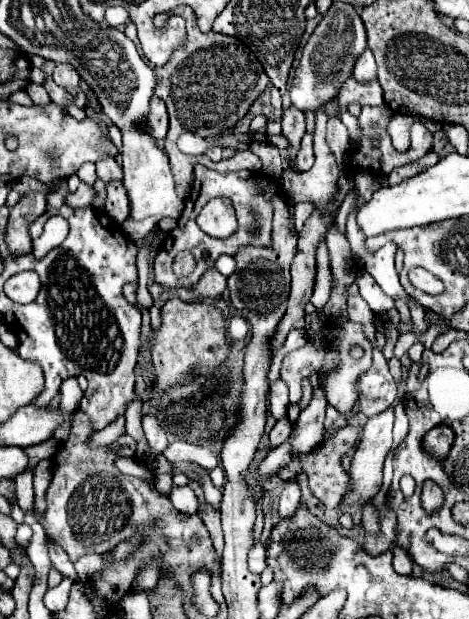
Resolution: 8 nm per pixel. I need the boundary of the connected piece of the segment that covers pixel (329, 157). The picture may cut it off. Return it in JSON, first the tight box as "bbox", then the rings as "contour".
{"bbox":[279,109,339,209],"contour":[[[323,109],[315,111],[317,115],[317,127],[315,127],[315,165],[311,167],[311,171],[307,173],[295,173],[295,171],[283,171],[279,177],[279,185],[281,185],[281,195],[287,199],[289,205],[295,205],[299,201],[311,201],[317,209],[327,209],[327,203],[331,203],[331,199],[335,197],[337,191],[337,179],[339,179],[339,167],[335,163],[335,157],[329,149],[329,145],[325,143],[325,123],[327,123],[327,115]]]}

